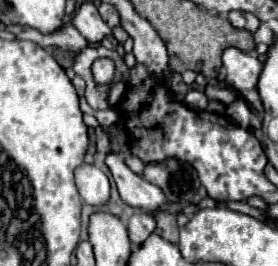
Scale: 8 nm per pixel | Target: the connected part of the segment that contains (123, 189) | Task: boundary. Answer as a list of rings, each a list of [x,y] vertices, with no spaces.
[[[109,152],[105,156],[105,164],[111,170],[119,196],[125,204],[153,212],[167,202],[163,192],[157,186],[153,186],[151,182],[147,182],[143,176],[131,172],[131,168],[123,162],[123,158],[119,154]]]

